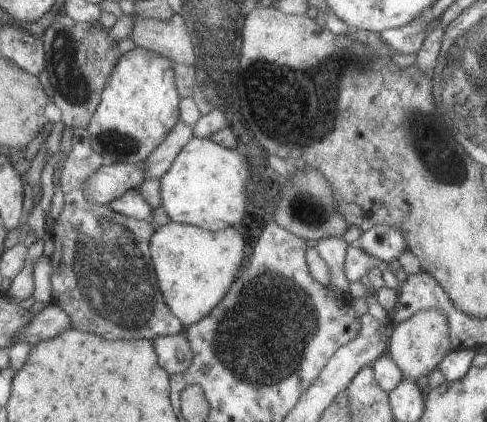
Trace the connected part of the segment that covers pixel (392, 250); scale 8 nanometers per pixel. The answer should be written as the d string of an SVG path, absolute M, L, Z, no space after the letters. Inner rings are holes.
M387 224L365 225L355 245L381 262L395 260L403 250L407 250L405 236Z

